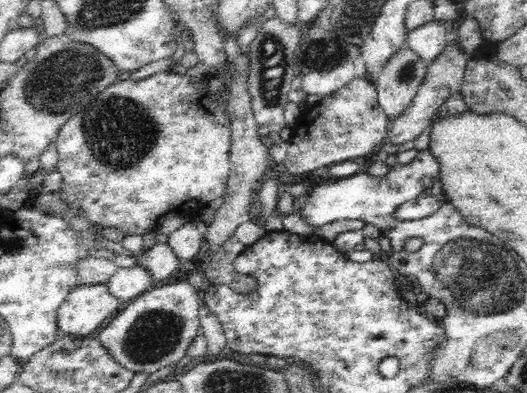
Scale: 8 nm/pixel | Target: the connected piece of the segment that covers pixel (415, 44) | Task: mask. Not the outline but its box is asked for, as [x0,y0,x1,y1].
[404,21,448,63]

